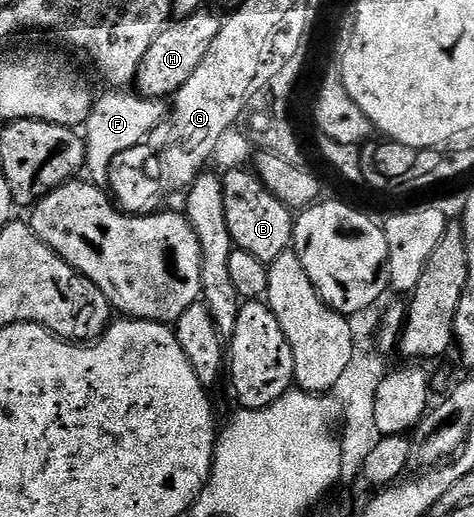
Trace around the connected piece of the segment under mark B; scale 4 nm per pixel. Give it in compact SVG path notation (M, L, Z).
M247 170L228 171L222 176L225 221L232 244L238 250L252 254L263 264L269 265L292 246L295 233L293 211L277 197L273 197L273 193L269 193L254 170Z

